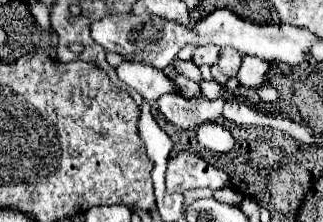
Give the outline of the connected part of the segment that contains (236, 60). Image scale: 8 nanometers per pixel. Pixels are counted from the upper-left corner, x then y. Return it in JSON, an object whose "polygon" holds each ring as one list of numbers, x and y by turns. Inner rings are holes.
{"polygon":[[221,47,217,63,213,63,211,67,211,75,217,83,227,83,231,77,237,75,239,67,241,67,241,55,231,47]]}

